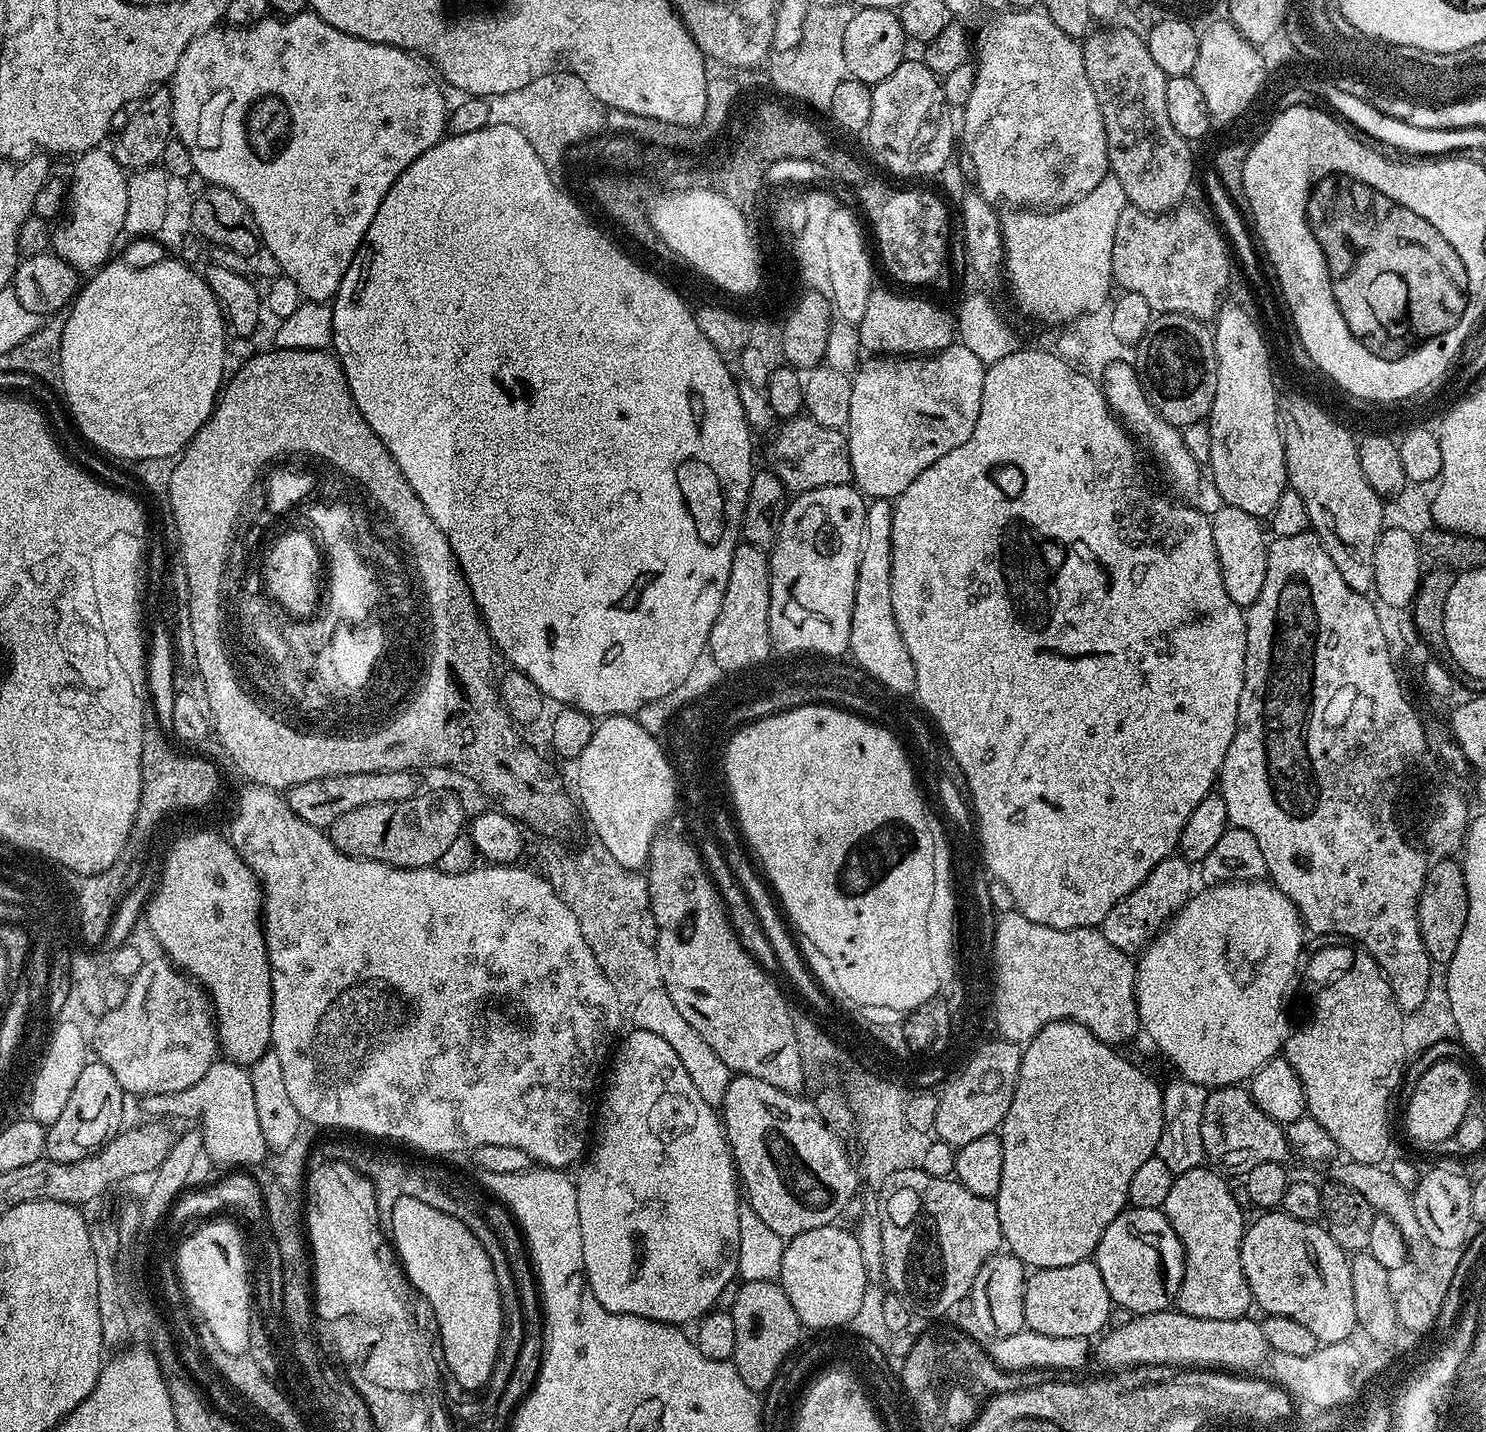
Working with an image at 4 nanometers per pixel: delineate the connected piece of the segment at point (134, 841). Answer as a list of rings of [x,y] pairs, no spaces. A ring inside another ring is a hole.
[[[152,710],[144,713],[144,733],[142,734],[142,794],[138,802],[138,810],[134,826],[128,835],[122,854],[110,866],[112,872],[116,868],[124,868],[124,891],[128,892],[139,880],[146,869],[144,855],[148,852],[148,843],[156,832],[156,827],[171,812],[184,812],[187,808],[204,808],[216,796],[220,788],[220,772],[208,760],[200,756],[183,756],[168,745],[169,737],[161,728]]]

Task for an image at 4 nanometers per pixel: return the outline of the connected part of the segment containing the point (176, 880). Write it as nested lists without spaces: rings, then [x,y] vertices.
[[[192,832],[189,836],[180,836],[172,844],[172,849],[164,856],[164,868],[159,869],[160,883],[156,887],[151,900],[146,907],[146,922],[152,931],[154,939],[160,943],[159,951],[171,960],[181,972],[192,977],[205,989],[216,988],[216,1001],[214,1015],[216,1018],[216,1031],[218,1044],[223,1055],[229,1061],[243,1066],[252,1066],[260,1060],[265,1052],[269,1051],[272,1042],[272,970],[268,966],[268,947],[264,944],[264,930],[262,927],[262,889],[260,881],[250,870],[248,863],[236,853],[231,839],[219,836],[216,832]]]

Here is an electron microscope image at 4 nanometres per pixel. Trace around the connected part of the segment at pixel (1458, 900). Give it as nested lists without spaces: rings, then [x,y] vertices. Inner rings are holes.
[[[1440,860],[1433,863],[1424,876],[1422,894],[1418,902],[1418,926],[1422,934],[1422,942],[1426,946],[1426,954],[1433,965],[1447,966],[1454,958],[1458,942],[1466,927],[1467,918],[1466,878],[1461,868],[1461,861]]]

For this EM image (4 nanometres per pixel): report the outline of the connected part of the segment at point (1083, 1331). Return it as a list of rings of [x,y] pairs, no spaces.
[[[1091,1259],[1070,1266],[1038,1268],[1024,1281],[1022,1320],[1032,1332],[1056,1338],[1092,1338],[1109,1327],[1111,1312],[1114,1312],[1114,1305],[1106,1290],[1106,1282],[1102,1282],[1102,1274]]]

